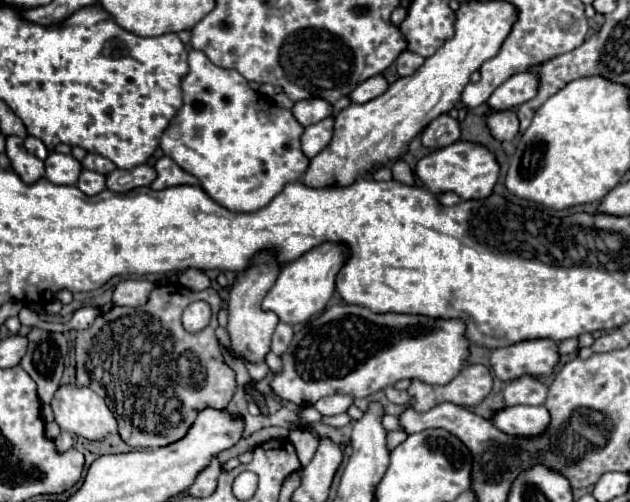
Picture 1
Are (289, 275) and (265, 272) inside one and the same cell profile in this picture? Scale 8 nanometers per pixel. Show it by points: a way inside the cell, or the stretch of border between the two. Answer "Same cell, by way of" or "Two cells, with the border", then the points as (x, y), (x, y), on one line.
Two cells, with the border (279, 321), (278, 316), (274, 312), (262, 310), (261, 305), (266, 294), (274, 286), (281, 267)

